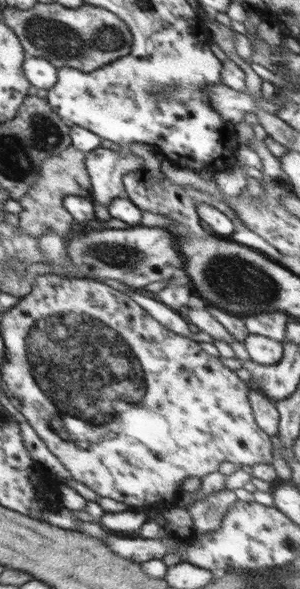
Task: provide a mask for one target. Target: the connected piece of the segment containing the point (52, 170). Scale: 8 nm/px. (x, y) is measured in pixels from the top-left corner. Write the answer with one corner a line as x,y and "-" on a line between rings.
70,144
60,154
44,159
41,164
40,178
24,196
17,200
22,206
22,211
19,212
19,227
25,235
40,238
51,231
57,232
64,240
70,234
74,217
66,210
64,197
74,195
90,198
92,196
92,186
85,163
86,155
87,153

